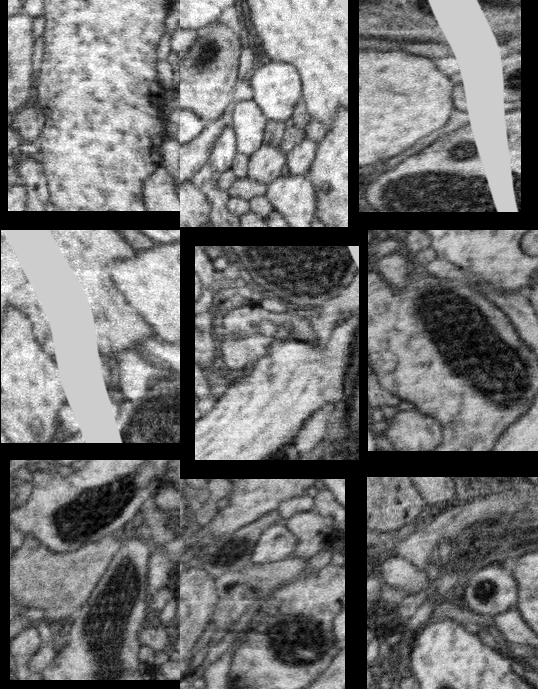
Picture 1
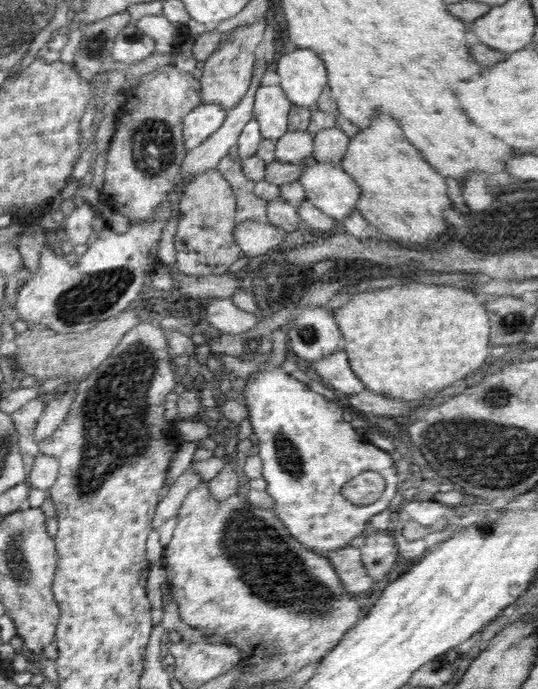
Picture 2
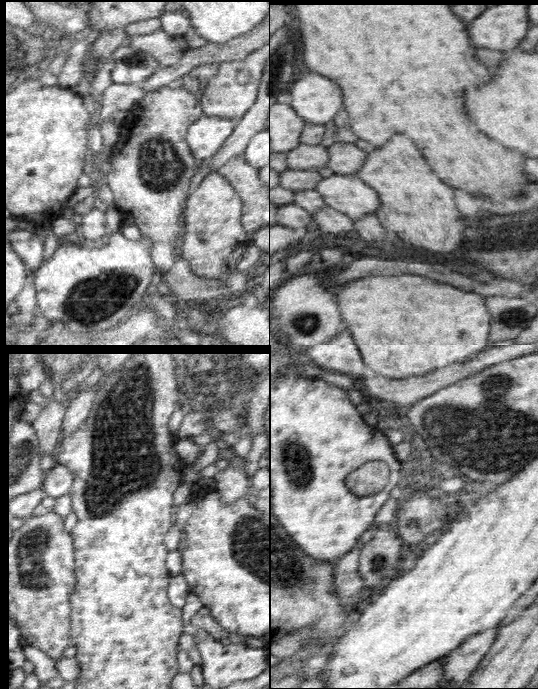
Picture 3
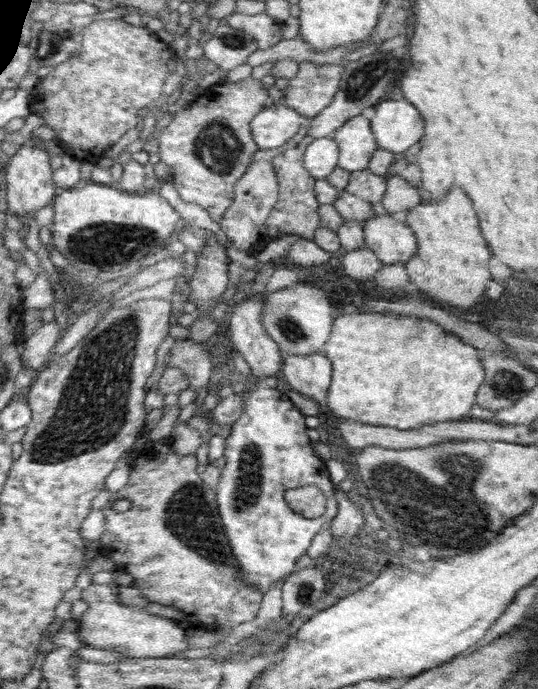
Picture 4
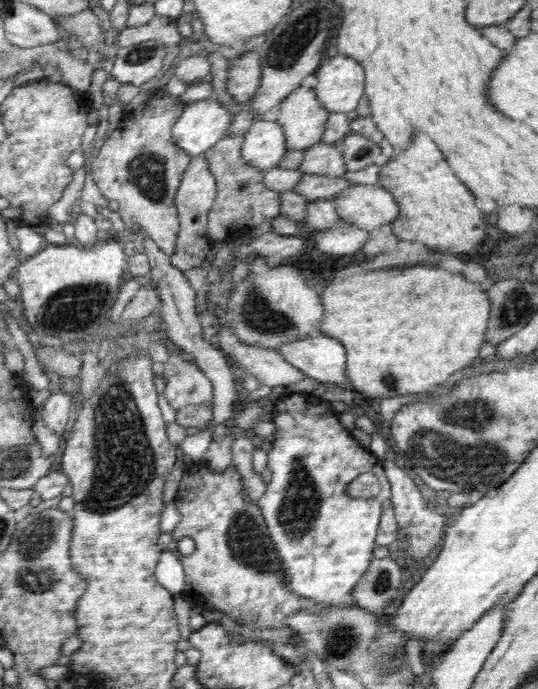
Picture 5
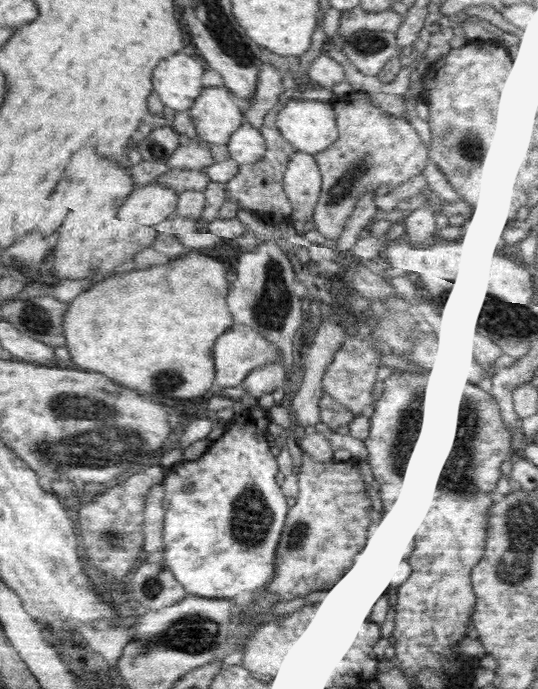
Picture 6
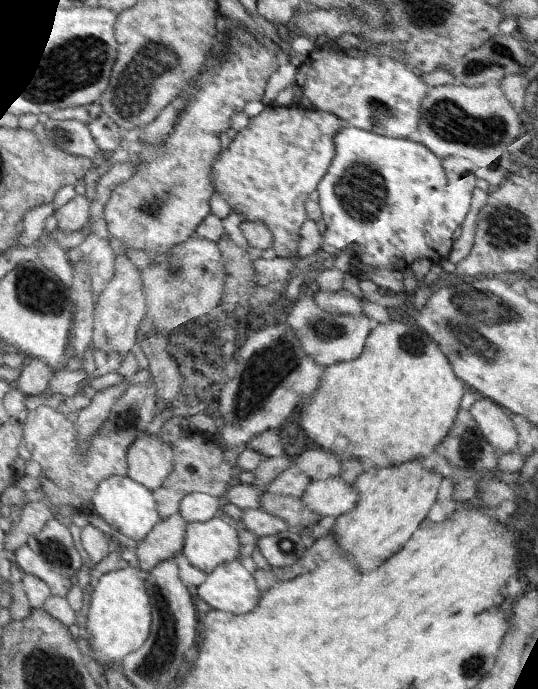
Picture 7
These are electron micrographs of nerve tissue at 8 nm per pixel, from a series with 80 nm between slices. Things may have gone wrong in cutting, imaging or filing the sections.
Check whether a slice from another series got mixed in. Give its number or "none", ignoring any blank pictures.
none

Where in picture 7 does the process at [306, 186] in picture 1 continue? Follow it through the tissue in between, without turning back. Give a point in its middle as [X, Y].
[334, 496]

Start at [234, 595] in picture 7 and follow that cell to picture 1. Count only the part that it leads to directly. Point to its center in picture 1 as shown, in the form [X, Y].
[276, 90]

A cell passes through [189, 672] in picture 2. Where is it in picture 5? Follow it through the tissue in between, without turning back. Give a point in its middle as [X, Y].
[252, 667]

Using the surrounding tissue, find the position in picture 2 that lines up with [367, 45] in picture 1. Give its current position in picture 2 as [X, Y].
[417, 282]

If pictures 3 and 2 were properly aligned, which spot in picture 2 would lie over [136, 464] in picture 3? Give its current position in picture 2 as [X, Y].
[127, 445]

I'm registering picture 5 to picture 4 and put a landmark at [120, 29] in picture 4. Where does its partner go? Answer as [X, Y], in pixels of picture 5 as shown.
[27, 94]

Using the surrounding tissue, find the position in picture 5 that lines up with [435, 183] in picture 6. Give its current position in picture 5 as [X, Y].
[78, 196]

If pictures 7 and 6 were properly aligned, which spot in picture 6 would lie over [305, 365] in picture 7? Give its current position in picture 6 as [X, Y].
[253, 314]

